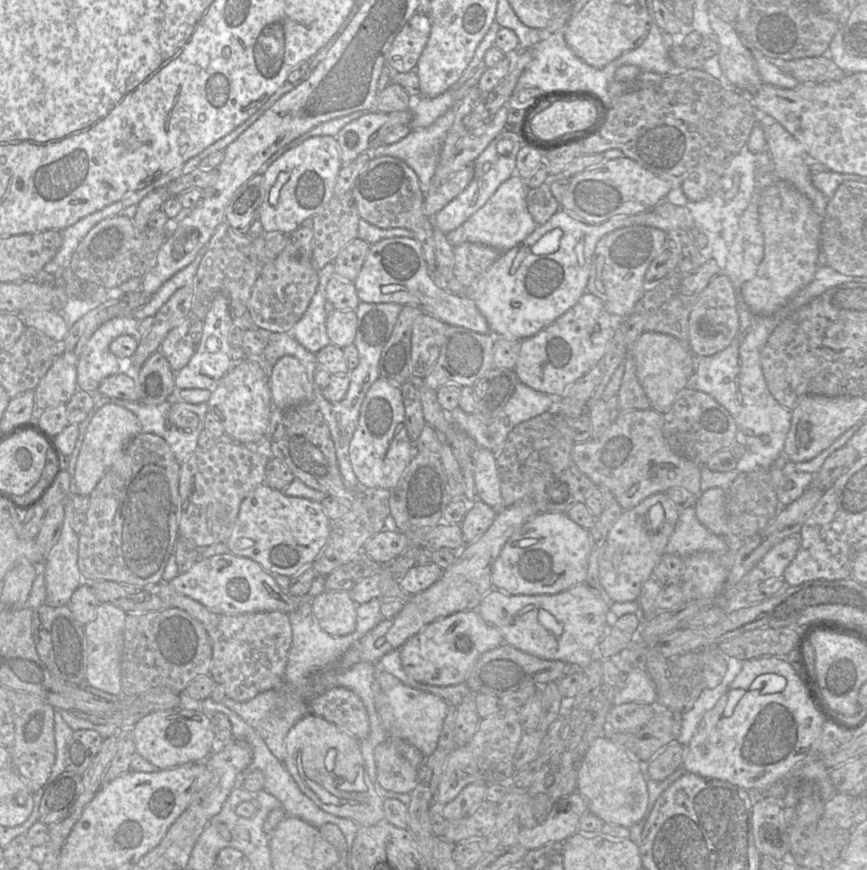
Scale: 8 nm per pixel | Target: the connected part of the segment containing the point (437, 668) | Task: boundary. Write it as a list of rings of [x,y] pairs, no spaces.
[[[476,610],[437,619],[408,639],[399,649],[402,667],[417,682],[434,686],[465,683],[478,657],[504,643],[499,630],[486,623]]]

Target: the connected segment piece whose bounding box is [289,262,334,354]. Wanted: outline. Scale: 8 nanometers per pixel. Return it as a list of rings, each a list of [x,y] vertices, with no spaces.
[[[328,263],[318,271],[317,289],[302,317],[289,331],[305,349],[316,354],[330,344],[326,330],[326,286],[334,274],[334,264]]]

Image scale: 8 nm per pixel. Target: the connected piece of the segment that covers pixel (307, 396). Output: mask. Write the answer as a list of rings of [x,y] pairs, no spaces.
[[[285,355],[273,365],[269,385],[273,405],[282,411],[314,401],[313,385],[296,357]]]

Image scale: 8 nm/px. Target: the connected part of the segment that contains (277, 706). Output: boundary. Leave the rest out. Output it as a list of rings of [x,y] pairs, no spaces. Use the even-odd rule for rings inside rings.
[[[318,576],[308,593],[297,597],[300,599],[298,608],[289,613],[292,643],[288,653],[283,683],[274,689],[256,695],[246,702],[237,702],[226,696],[222,703],[252,726],[261,735],[271,753],[284,763],[287,756],[286,736],[296,722],[309,714],[309,700],[334,687],[344,687],[353,691],[362,700],[369,717],[370,733],[365,739],[359,740],[359,743],[369,778],[374,783],[378,782],[374,760],[375,748],[391,737],[384,729],[375,709],[372,690],[375,666],[368,662],[361,662],[349,669],[339,669],[338,662],[355,642],[384,619],[380,612],[384,599],[374,598],[357,606],[356,628],[352,633],[343,636],[330,635],[320,627],[311,605],[311,599],[325,591],[325,578],[326,576]]]

